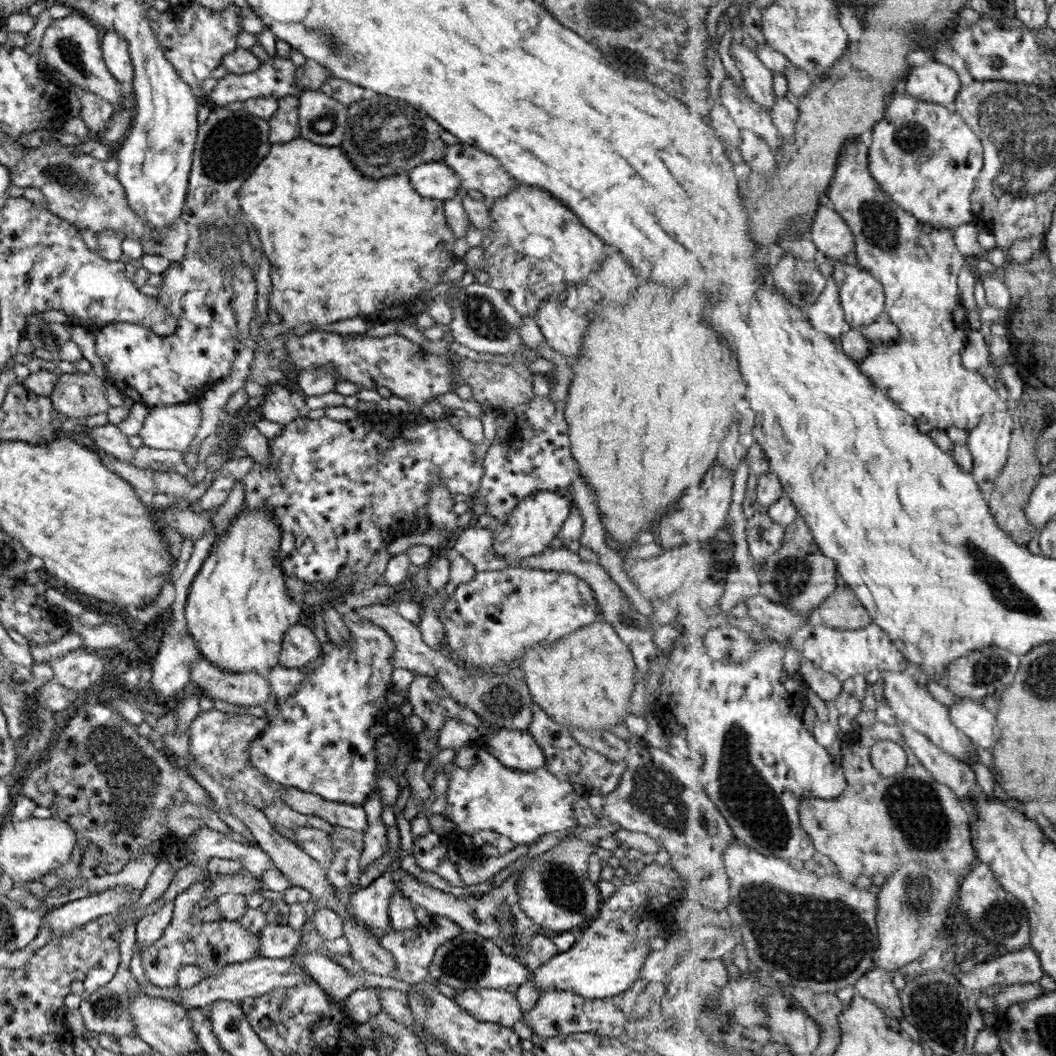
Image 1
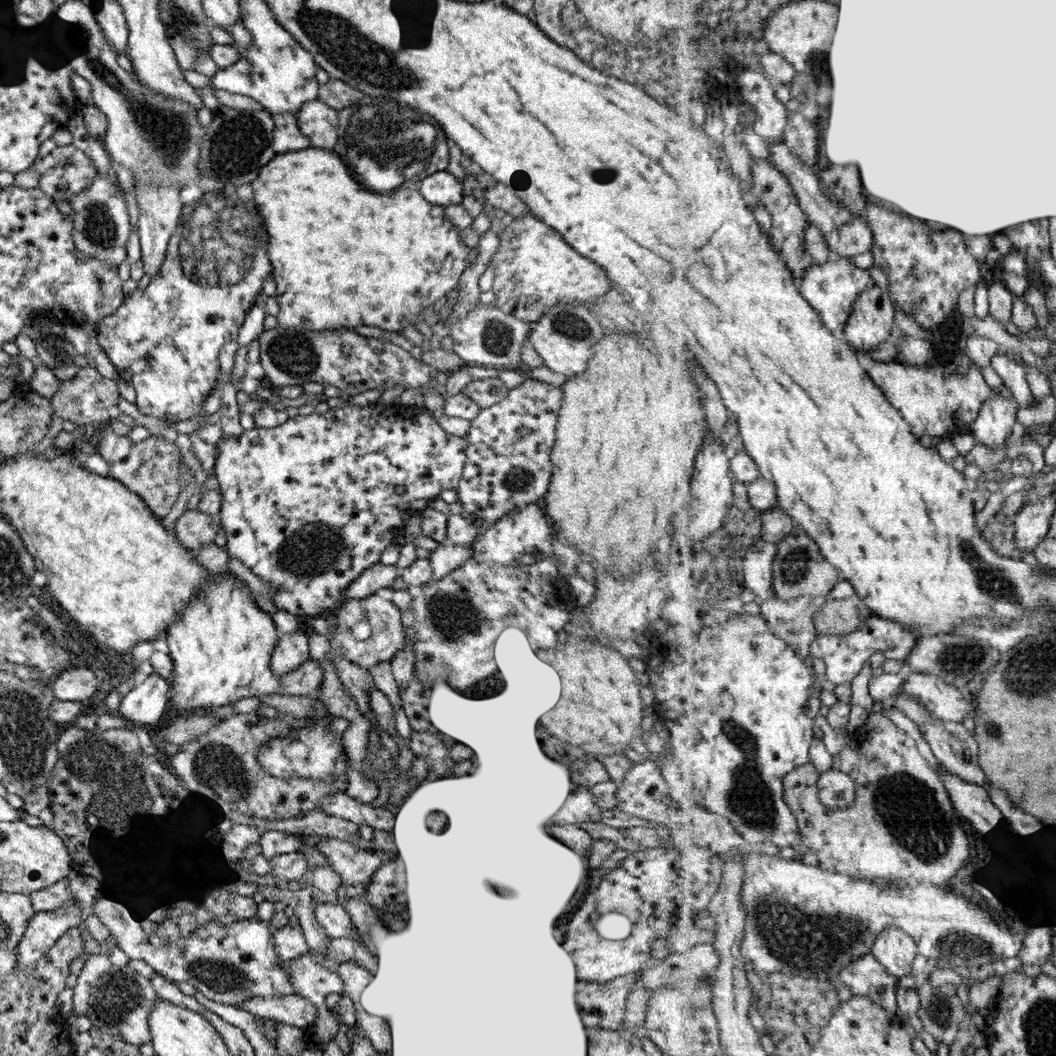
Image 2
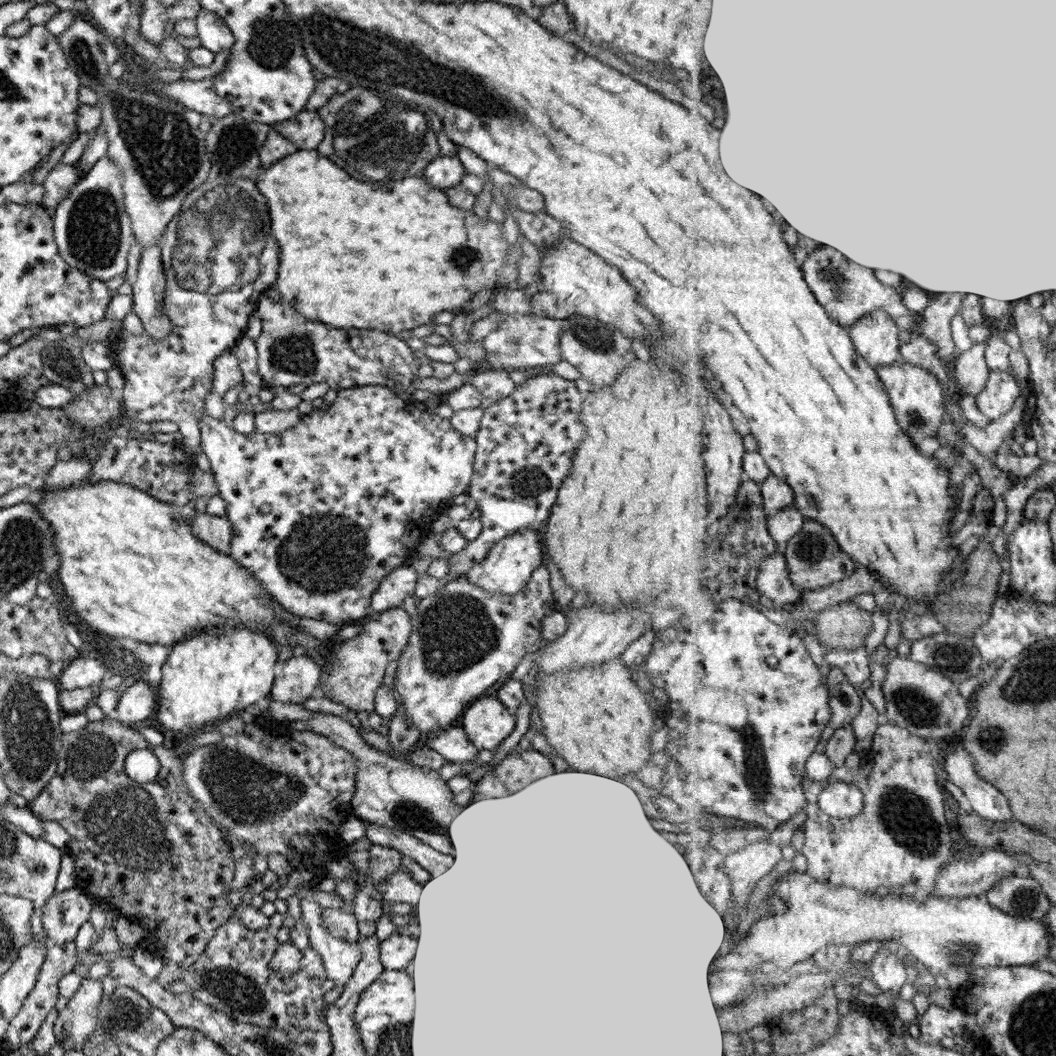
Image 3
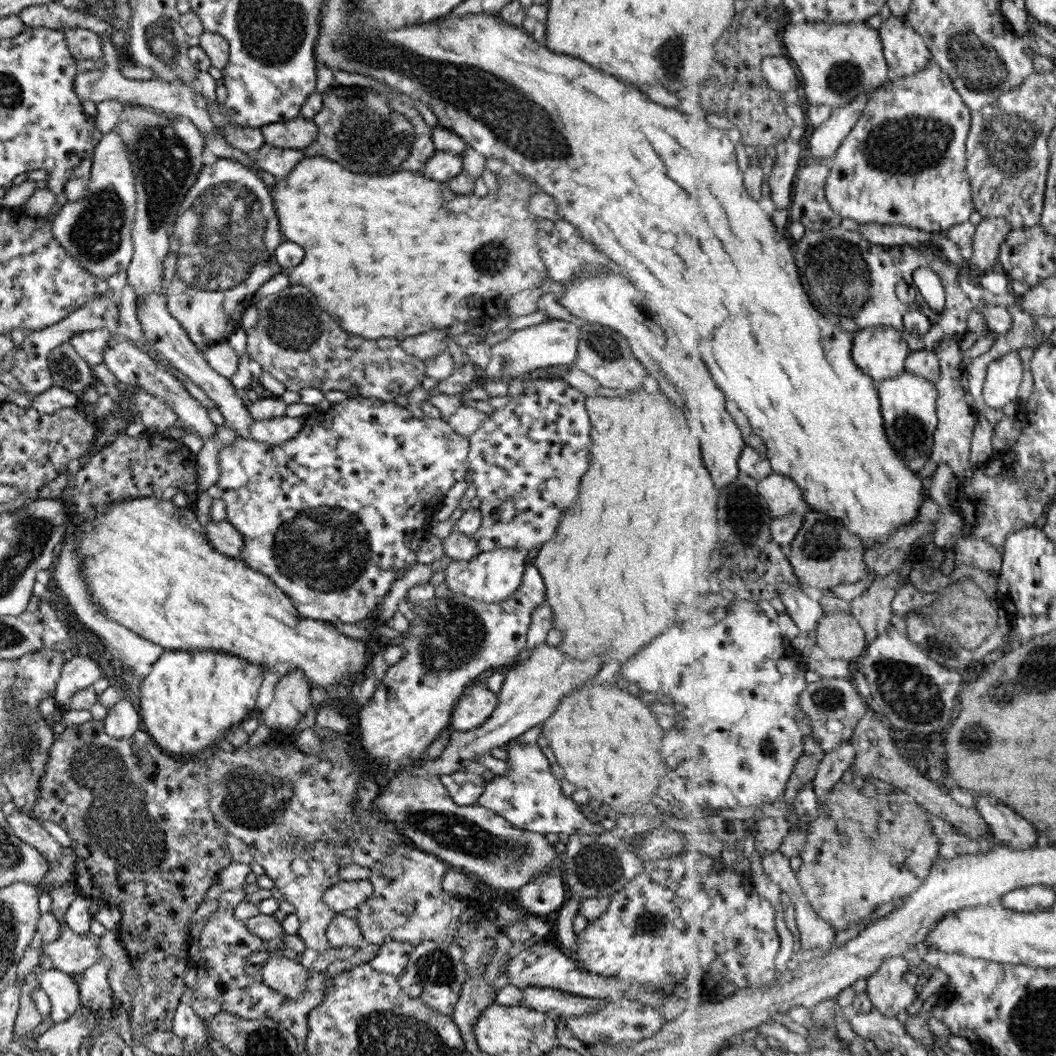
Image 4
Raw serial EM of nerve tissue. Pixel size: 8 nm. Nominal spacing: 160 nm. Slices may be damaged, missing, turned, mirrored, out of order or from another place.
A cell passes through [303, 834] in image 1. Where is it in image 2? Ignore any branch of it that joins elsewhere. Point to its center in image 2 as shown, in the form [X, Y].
[355, 867]

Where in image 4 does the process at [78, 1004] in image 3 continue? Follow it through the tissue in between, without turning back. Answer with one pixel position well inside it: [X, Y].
[63, 1040]

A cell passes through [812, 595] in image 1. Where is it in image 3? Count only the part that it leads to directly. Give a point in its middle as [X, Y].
[816, 558]

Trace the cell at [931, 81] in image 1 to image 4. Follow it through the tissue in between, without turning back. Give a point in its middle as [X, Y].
[907, 54]

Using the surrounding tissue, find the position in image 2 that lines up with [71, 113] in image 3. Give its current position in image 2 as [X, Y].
[73, 102]

